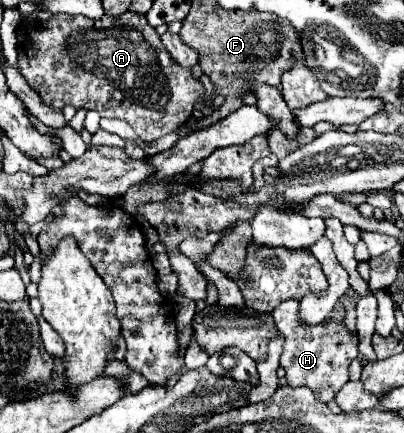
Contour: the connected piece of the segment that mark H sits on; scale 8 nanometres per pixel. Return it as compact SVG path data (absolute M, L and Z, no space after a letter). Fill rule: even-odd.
M290 300L282 302L272 312L276 326L284 338L284 352L280 356L280 366L286 370L288 386L292 388L306 386L316 394L320 402L328 404L334 398L334 394L348 382L348 366L358 354L358 336L342 324L344 308L336 308L328 324L320 322L316 326L306 326L300 320L298 306L300 302Z

